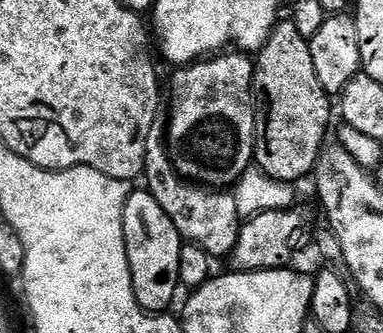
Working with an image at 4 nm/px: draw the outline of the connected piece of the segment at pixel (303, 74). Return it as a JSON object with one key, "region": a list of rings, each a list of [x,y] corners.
{"region":[[[291,19],[277,20],[266,43],[255,54],[252,71],[252,95],[255,104],[262,107],[256,123],[254,161],[266,175],[289,183],[297,183],[315,170],[316,160],[329,140],[328,124],[332,121],[332,113],[334,117],[333,98],[324,90],[322,83],[318,83],[318,71],[314,71],[314,55],[310,55],[308,42],[309,38],[302,36]]]}

